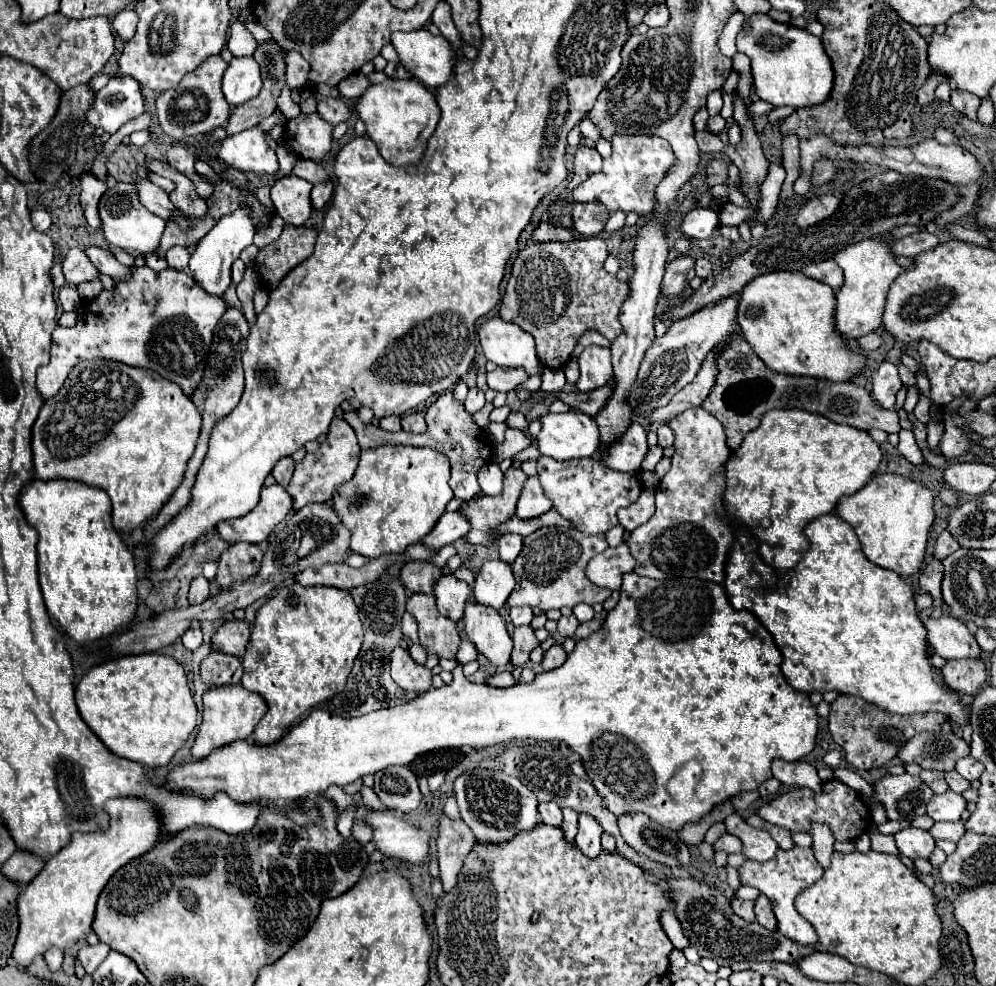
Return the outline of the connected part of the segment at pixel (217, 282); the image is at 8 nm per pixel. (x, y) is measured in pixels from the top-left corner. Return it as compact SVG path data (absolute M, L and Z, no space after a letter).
M250 204L238 206L232 214L220 218L216 226L198 242L192 258L190 258L190 270L194 274L194 280L198 286L214 296L222 296L226 288L230 286L230 266L240 256L240 252L252 244L256 226L254 226L254 210Z

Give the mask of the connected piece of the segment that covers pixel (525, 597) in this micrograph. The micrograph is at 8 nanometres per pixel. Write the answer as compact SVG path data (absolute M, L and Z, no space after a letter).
M538 528L524 538L524 546L512 566L516 576L516 588L508 596L506 606L530 606L546 612L550 608L574 608L580 602L590 606L604 602L610 596L610 590L590 582L584 574L584 568L590 558L604 552L606 548L606 540L598 534L590 536L584 532L568 532L568 528Z

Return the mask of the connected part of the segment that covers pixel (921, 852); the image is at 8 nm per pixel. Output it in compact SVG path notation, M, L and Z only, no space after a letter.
M908 826L900 832L896 832L894 838L896 838L896 846L898 846L900 854L904 854L912 860L914 858L930 858L930 854L936 848L932 834L928 830L914 828L914 826Z

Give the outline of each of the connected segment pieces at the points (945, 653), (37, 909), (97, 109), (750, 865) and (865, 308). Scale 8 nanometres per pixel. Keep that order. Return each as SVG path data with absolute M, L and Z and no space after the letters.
M942 614L938 618L926 616L924 626L928 628L928 640L934 652L942 658L978 658L980 646L968 632L966 624L952 614Z
M114 798L108 800L108 806L104 806L112 818L108 832L92 832L92 834L74 834L70 844L64 846L64 850L60 850L58 854L54 854L42 868L42 872L24 886L24 890L18 896L18 920L20 920L20 928L18 928L18 938L14 944L14 952L12 952L12 960L18 966L30 966L30 962L36 956L44 956L46 950L50 948L62 948L62 950L70 950L72 946L76 946L80 940L86 940L86 936L92 932L92 922L94 922L94 910L96 910L96 902L100 892L104 890L104 886L108 884L108 880L112 878L112 874L122 868L126 862L130 862L132 858L152 850L158 842L160 842L160 828L156 824L156 814L152 810L152 806L148 806L148 802L140 802L136 798Z
M114 76L96 92L96 100L86 118L94 128L104 128L104 132L114 134L122 124L138 118L142 112L144 96L140 84L132 76Z
M794 846L792 850L780 850L778 856L774 860L768 860L768 862L746 862L740 870L740 880L742 884L746 886L754 886L758 888L762 894L768 896L770 904L772 904L772 910L774 910L774 916L778 920L778 932L786 938L790 938L792 942L800 944L800 946L818 946L818 934L816 930L804 920L800 918L800 914L796 912L794 908L794 900L796 896L806 890L808 886L812 886L814 882L818 882L818 878L824 874L822 866L816 862L812 850L804 850L804 848L798 848Z
M872 236L840 250L834 260L844 270L844 286L836 290L836 328L848 340L860 338L882 324L882 314L886 306L886 296L890 284L906 270L898 264L898 256L892 252L896 240L890 236Z

